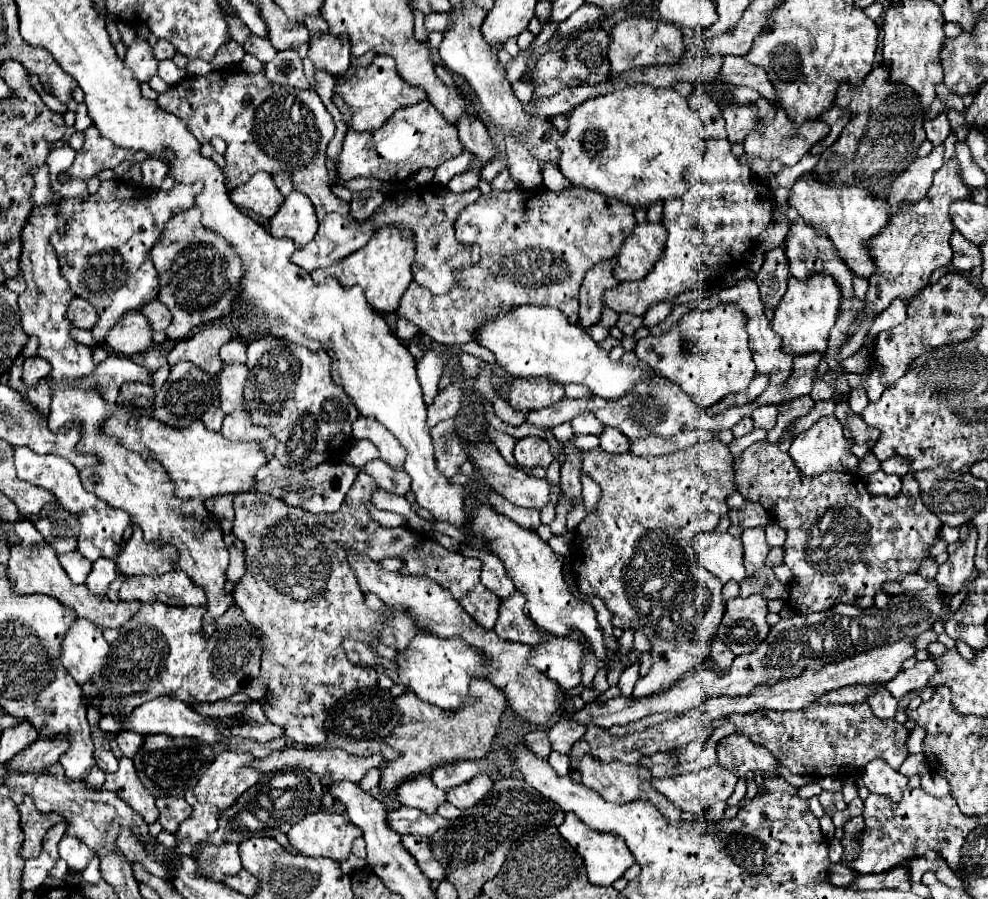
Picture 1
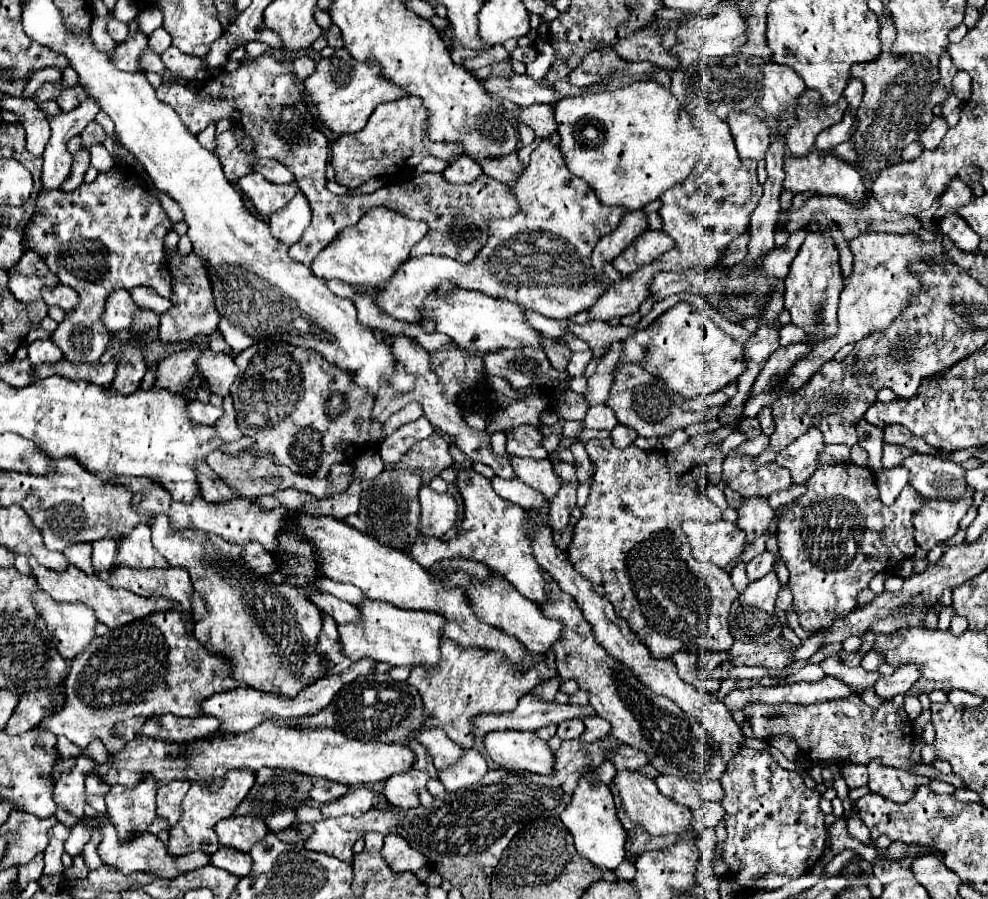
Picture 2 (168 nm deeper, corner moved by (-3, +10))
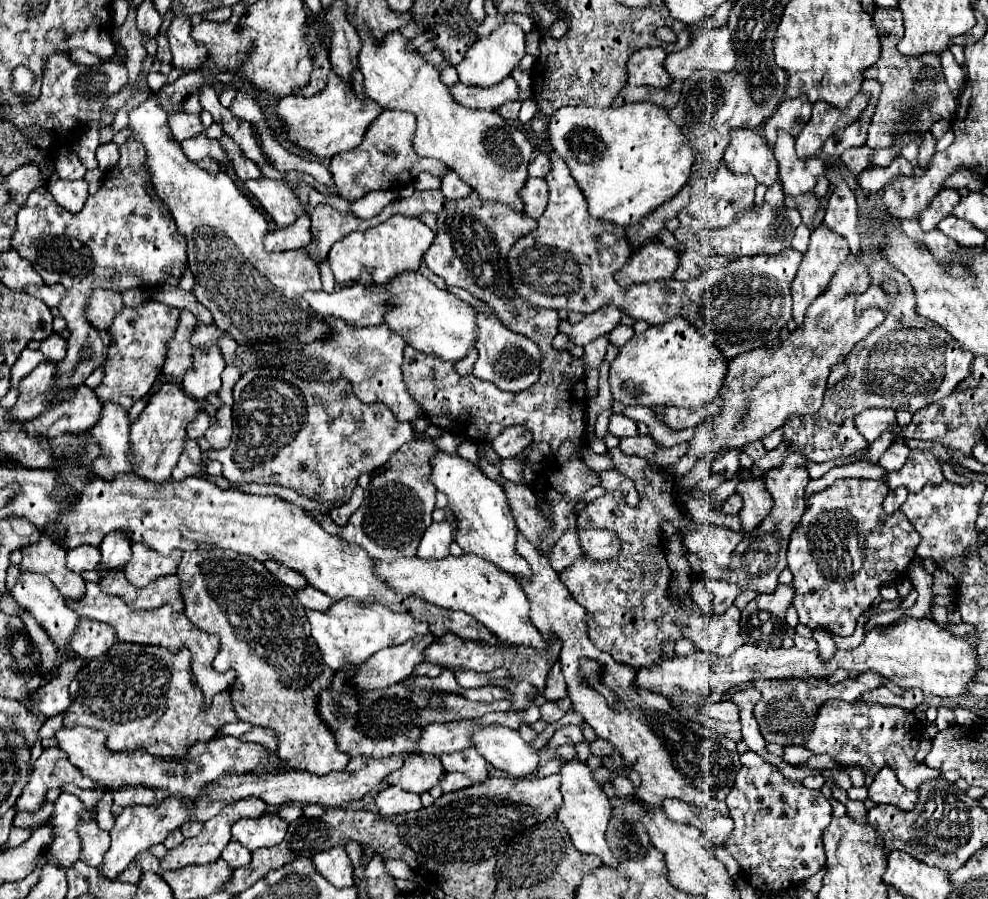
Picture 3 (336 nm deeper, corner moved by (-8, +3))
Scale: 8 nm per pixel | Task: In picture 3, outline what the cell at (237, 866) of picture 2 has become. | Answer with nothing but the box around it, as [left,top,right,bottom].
[221,839,251,869]

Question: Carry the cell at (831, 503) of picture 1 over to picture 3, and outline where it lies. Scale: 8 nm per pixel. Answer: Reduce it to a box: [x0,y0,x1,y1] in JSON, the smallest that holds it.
[787,479,917,635]

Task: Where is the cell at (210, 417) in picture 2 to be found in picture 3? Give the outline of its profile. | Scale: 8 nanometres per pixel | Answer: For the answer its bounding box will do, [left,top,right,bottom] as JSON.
[187,411,211,439]

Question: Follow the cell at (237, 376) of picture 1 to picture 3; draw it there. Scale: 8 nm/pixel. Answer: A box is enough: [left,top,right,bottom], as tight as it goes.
[181,347,225,399]

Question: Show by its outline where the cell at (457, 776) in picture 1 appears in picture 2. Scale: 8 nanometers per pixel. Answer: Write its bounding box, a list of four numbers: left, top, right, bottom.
[416,728,464,770]

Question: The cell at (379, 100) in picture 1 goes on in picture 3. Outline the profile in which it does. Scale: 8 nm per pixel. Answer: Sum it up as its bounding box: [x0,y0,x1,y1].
[275,73,381,159]

